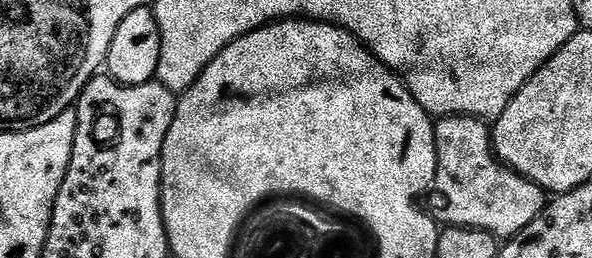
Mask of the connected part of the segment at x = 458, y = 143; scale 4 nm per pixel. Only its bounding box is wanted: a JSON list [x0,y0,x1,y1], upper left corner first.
[433,117,549,239]

